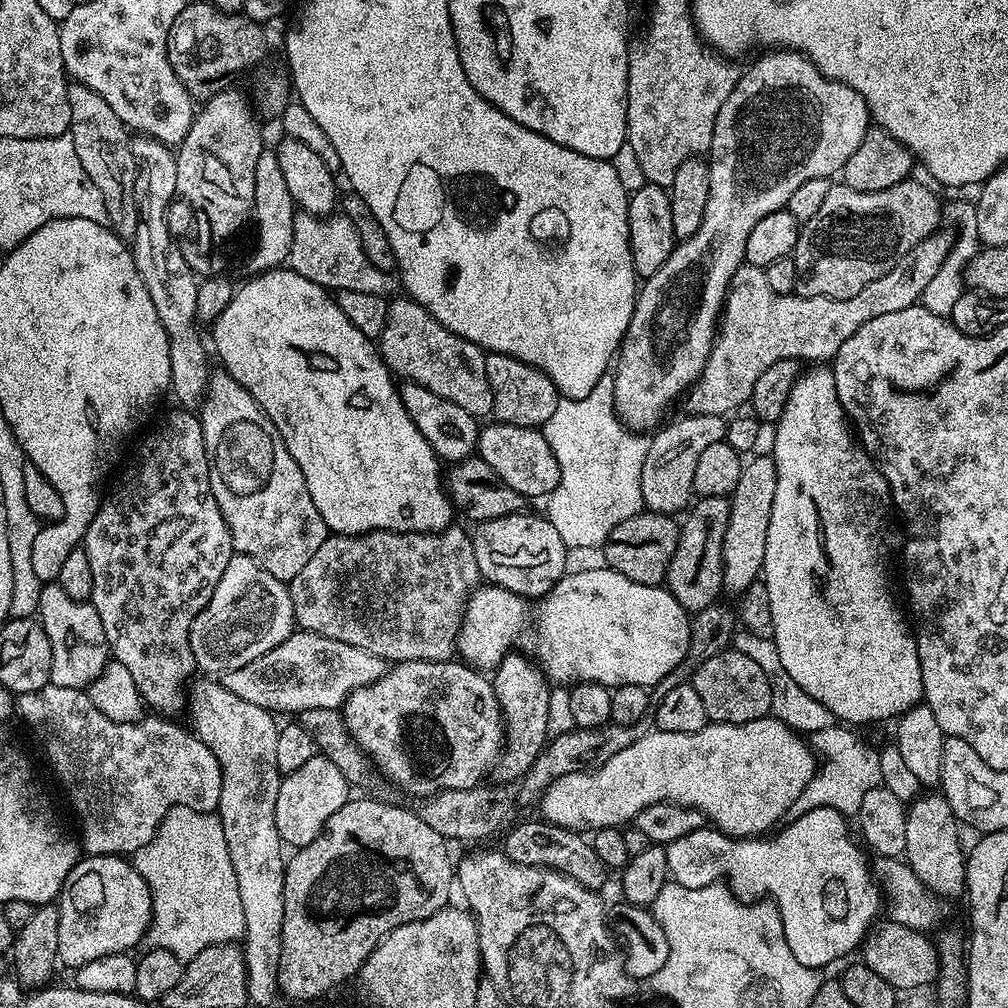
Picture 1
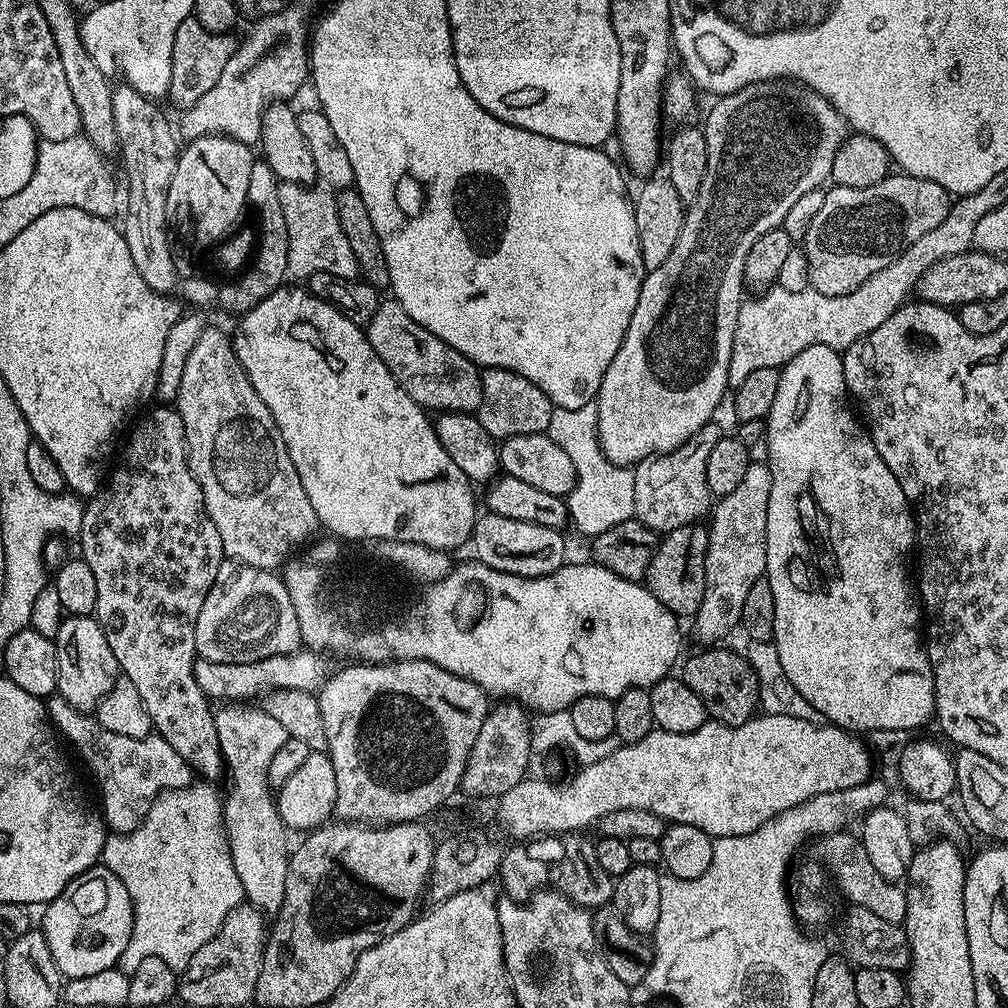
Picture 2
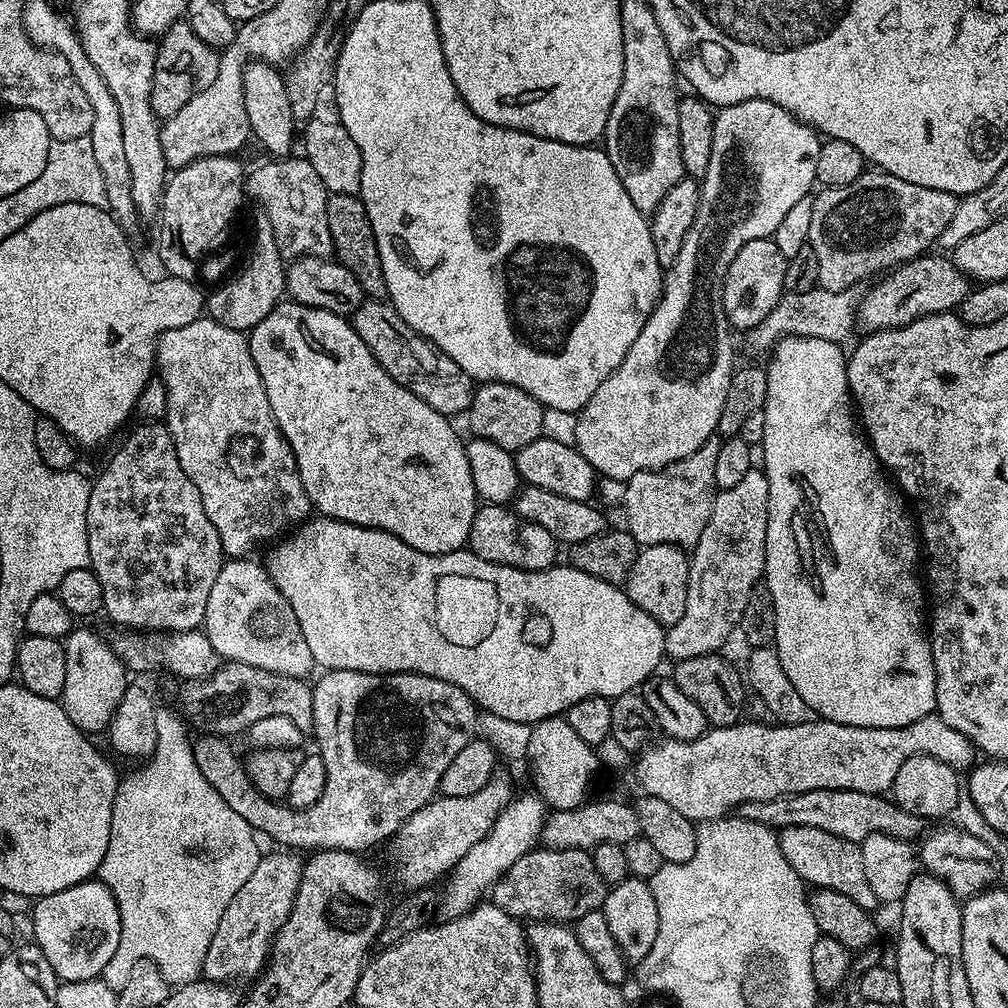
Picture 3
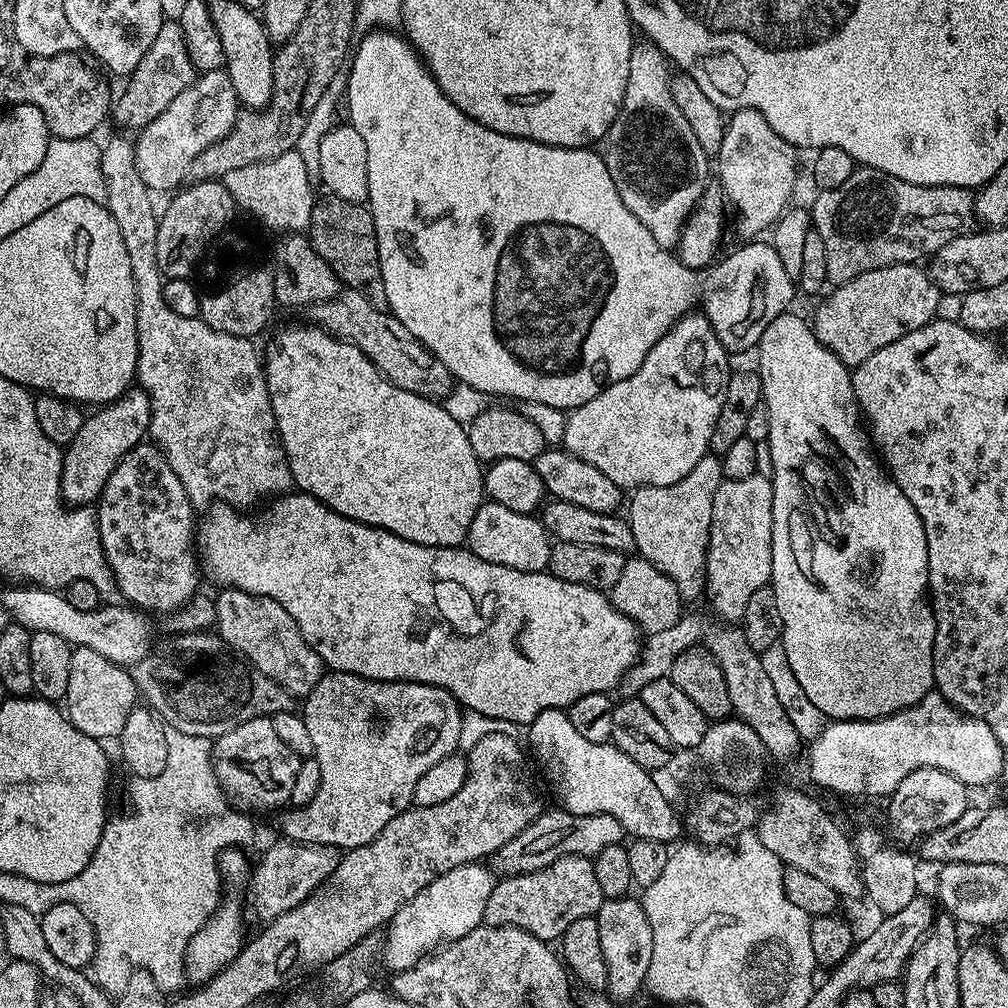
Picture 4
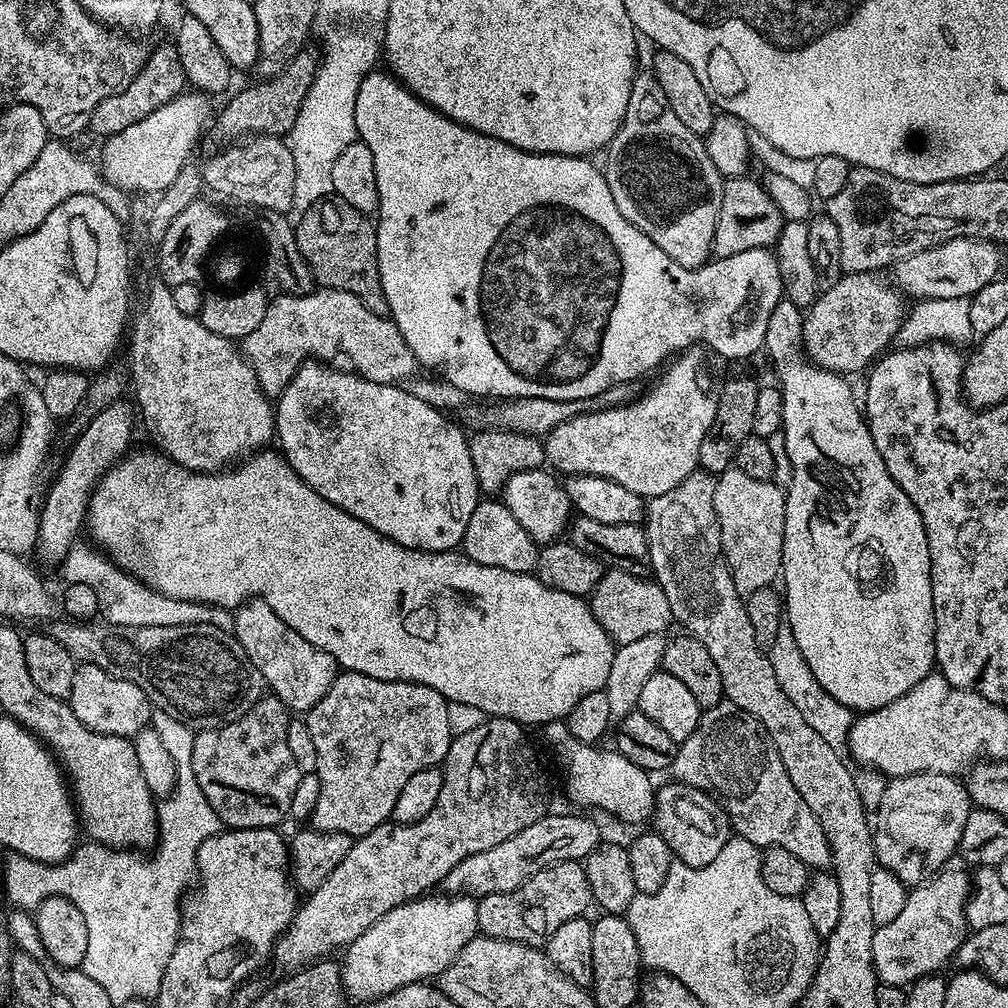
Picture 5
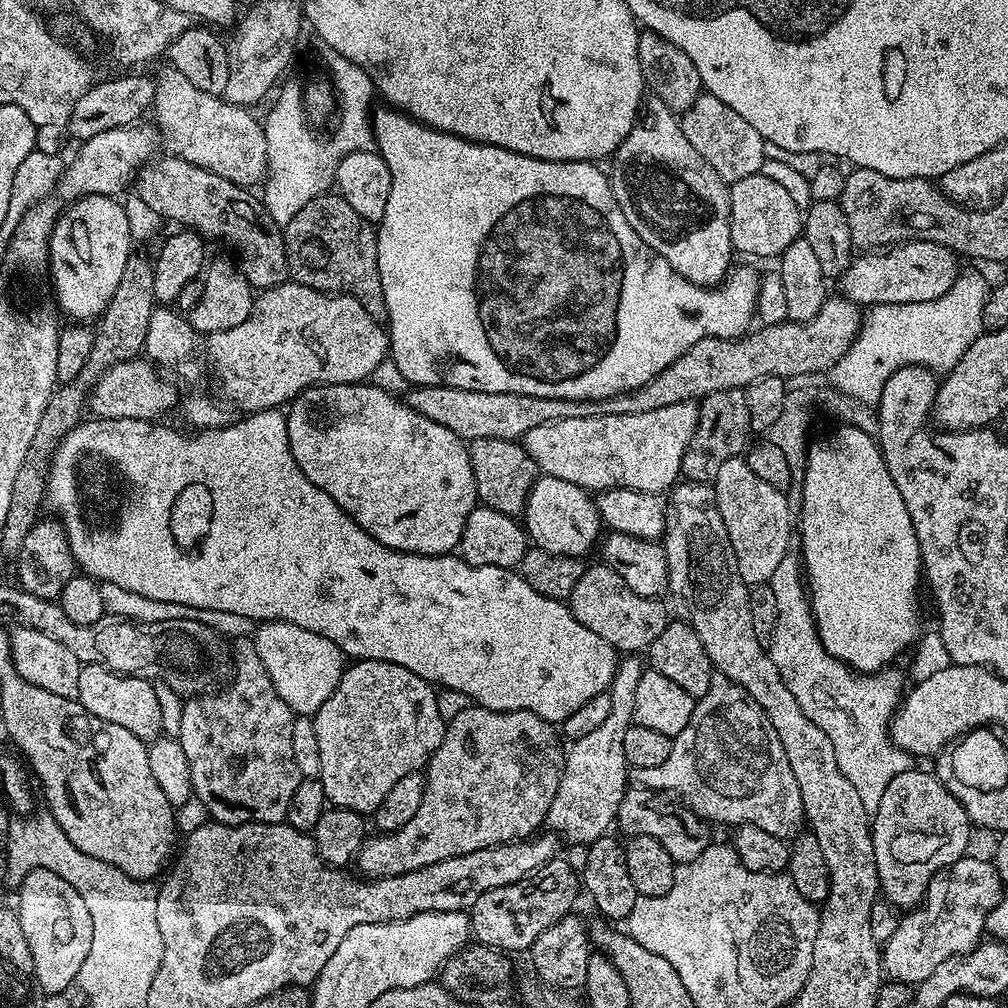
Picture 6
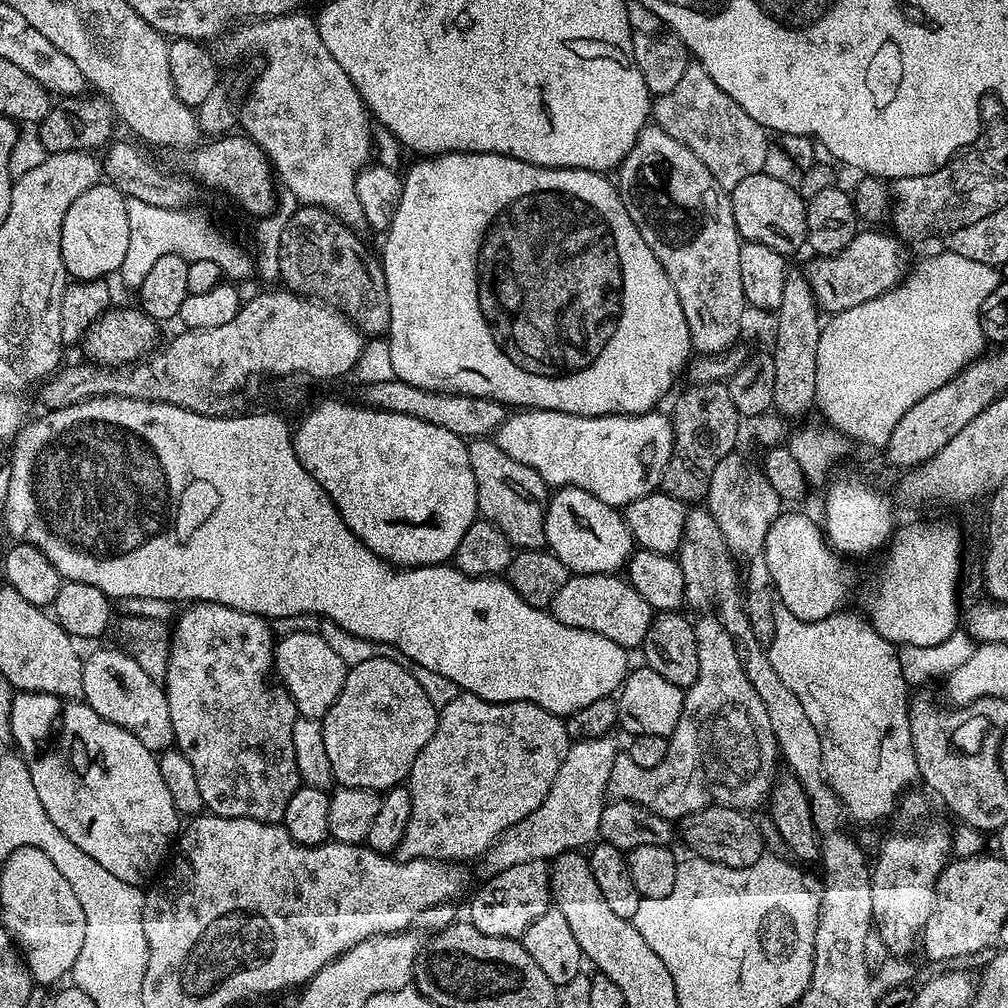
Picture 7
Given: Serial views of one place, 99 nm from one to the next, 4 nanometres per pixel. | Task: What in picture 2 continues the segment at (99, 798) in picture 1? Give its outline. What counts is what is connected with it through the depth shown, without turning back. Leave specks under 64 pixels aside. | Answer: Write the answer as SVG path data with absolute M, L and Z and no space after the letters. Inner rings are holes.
M58 694L47 697L46 707L55 731L76 747L77 754L92 771L100 787L99 811L105 825L113 833L133 832L162 793L170 788L185 788L187 784L193 783L194 771L191 765L185 762L182 754L178 754L178 750L174 750L174 746L170 746L170 742L166 742L166 738L149 734L139 740L114 734L114 730L106 730L106 726L99 724L95 715L80 712Z

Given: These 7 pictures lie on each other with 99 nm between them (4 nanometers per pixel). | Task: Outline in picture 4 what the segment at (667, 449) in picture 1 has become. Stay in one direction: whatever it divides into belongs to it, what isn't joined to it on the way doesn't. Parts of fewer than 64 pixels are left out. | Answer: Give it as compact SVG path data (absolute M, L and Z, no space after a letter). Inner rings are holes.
M709 454L678 482L670 486L637 488L631 493L626 519L634 530L636 552L649 560L670 582L676 584L681 601L696 600L705 595L706 554L710 542L710 522L714 510L714 494L726 479L721 457Z

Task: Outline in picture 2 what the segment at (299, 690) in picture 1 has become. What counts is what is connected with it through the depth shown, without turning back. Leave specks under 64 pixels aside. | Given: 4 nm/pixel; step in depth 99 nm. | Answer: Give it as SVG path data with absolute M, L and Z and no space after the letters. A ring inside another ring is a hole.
M297 650L290 654L278 654L254 662L210 662L197 659L194 666L194 678L209 701L244 702L257 696L263 698L274 690L306 690L316 692L326 680L324 660L319 651Z

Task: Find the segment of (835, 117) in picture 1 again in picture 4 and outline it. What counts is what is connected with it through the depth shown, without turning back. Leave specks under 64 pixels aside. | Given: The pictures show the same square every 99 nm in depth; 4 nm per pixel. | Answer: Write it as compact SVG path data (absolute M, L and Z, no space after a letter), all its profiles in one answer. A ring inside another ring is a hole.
M743 108L740 112L731 113L727 117L724 126L724 137L722 146L714 157L714 172L718 177L718 183L727 207L736 211L736 228L744 235L744 238L756 238L760 231L771 229L776 219L786 211L796 188L796 156L797 149L792 147L790 142L783 140L774 132L774 126L758 114L753 108ZM699 311L689 312L654 342L642 366L638 366L630 378L606 385L594 398L590 398L590 402L567 413L562 441L564 451L602 470L602 474L606 474L606 478L622 490L643 488L645 484L670 486L686 478L686 474L690 474L690 470L694 470L694 466L709 455L710 434L714 434L714 422L718 422L730 375L728 359L730 353L722 346L708 319Z

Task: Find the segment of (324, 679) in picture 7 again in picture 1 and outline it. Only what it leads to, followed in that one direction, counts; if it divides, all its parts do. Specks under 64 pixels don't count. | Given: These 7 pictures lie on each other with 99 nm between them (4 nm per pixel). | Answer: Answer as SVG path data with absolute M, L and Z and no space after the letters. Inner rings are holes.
M233 554L222 578L218 578L218 586L210 602L206 602L198 618L194 618L190 630L190 646L197 669L201 673L223 674L230 670L238 670L238 666L246 666L246 662L254 662L254 658L262 658L266 650L274 650L274 646L286 642L286 638L290 638L293 631L291 594L288 592L287 583L262 570L262 566L254 562L254 558Z

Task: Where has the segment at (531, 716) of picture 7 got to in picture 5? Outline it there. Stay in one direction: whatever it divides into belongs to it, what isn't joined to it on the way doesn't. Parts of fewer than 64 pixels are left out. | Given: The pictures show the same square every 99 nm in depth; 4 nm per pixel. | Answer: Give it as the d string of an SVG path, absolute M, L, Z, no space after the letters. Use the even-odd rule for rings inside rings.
M505 716L486 718L474 730L461 736L453 736L448 753L444 755L442 794L434 802L434 810L426 818L418 818L413 824L385 822L379 824L370 834L353 839L350 854L334 866L334 874L322 882L312 892L307 893L308 900L299 905L292 919L292 924L277 938L272 948L271 967L276 967L280 974L291 974L303 971L308 965L331 957L332 951L343 950L354 942L382 914L394 910L399 904L406 904L417 899L439 885L470 854L482 854L506 838L514 838L518 830L534 826L543 816L549 815L548 780L544 777L544 768L536 757L536 752L524 741L525 725Z

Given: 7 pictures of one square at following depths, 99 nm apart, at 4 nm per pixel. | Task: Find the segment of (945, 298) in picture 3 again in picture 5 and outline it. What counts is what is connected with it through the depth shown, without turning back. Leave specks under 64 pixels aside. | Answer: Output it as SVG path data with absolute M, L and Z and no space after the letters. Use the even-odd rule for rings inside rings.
M879 271L875 272L850 272L841 275L838 282L834 282L834 286L823 289L817 295L816 301L810 305L807 311L804 312L804 329L802 330L802 338L804 339L804 354L808 357L812 363L818 365L820 368L825 368L831 372L838 372L841 374L849 374L848 372L860 372L863 373L865 369L869 367L889 347L888 344L891 340L895 341L900 335L900 324L906 315L906 300L902 295L899 288L896 287L895 283L883 280Z

